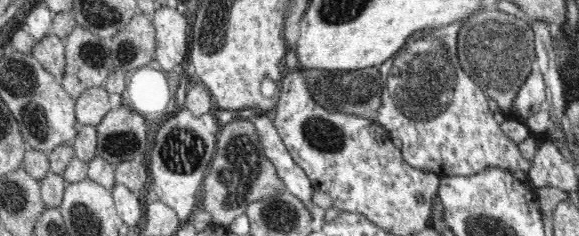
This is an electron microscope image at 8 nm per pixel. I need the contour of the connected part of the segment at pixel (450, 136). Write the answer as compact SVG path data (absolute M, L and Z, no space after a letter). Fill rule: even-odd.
M469 16L467 17L467 19L462 19L457 23L452 23L449 27L444 27L441 31L437 31L437 29L431 31L430 29L429 31L422 31L421 33L412 35L407 42L405 42L405 44L397 50L397 54L393 54L391 58L389 58L386 62L383 62L383 64L376 69L381 70L381 80L383 80L383 84L385 84L385 86L383 86L383 96L381 96L381 108L377 110L375 120L377 120L378 123L386 130L386 133L392 140L402 143L403 147L400 149L401 153L403 153L403 157L405 157L405 161L407 161L408 164L416 170L433 172L440 177L457 175L473 176L482 172L485 168L491 167L502 167L507 170L511 169L511 171L521 170L527 174L531 168L533 168L533 164L535 164L534 159L531 158L531 160L526 160L523 154L521 154L519 147L517 147L517 142L513 141L513 139L501 131L499 123L497 123L497 120L493 117L491 108L489 108L489 99L485 96L485 93L480 88L480 85L477 85L476 81L474 81L460 65L457 52L457 38L461 27L470 19Z

